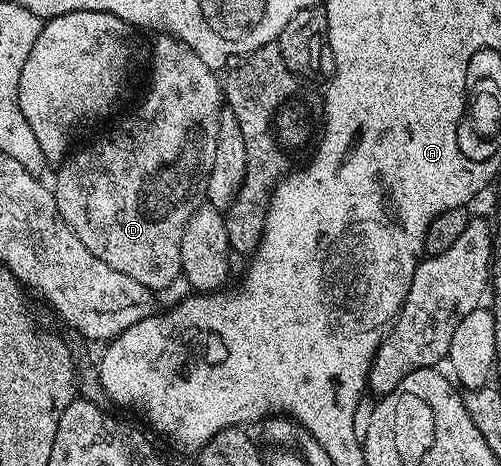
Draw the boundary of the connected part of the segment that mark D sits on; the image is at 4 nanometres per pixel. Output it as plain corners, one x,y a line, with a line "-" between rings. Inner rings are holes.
161,33
161,36
153,43
153,76
149,79
149,92
145,95
145,100
137,107
134,115
129,115
106,139
101,139
98,143
93,143
90,147
85,147
82,151
74,150
66,154
56,168
57,180
51,183
51,190
55,201
59,205
59,213
63,221
103,261
106,265
111,265
111,269
119,269
119,273
127,273
127,277
132,277
139,281
144,287
149,288
154,293
160,293
164,287
172,285
176,279
182,278
181,273
181,242
183,241
183,229
187,229
187,221
196,213
198,207
202,206
205,199
205,186
207,177
211,173
211,165
215,165
215,145
219,141
219,117
223,110
223,83
218,72
214,68
203,65
203,60
183,41
179,41
174,35

